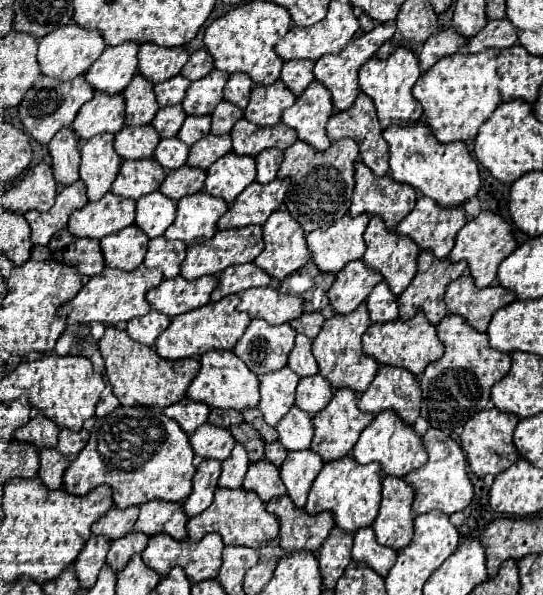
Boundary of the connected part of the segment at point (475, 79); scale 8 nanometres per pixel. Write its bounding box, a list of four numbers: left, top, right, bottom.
[413,50,501,144]

